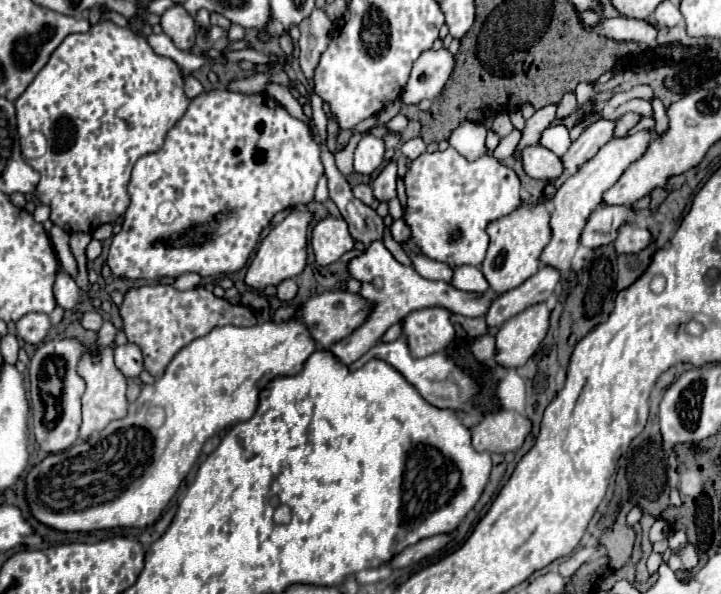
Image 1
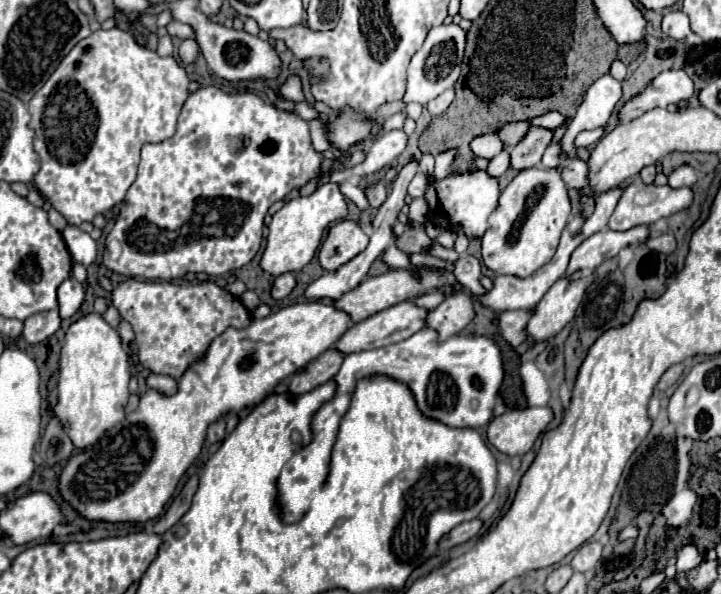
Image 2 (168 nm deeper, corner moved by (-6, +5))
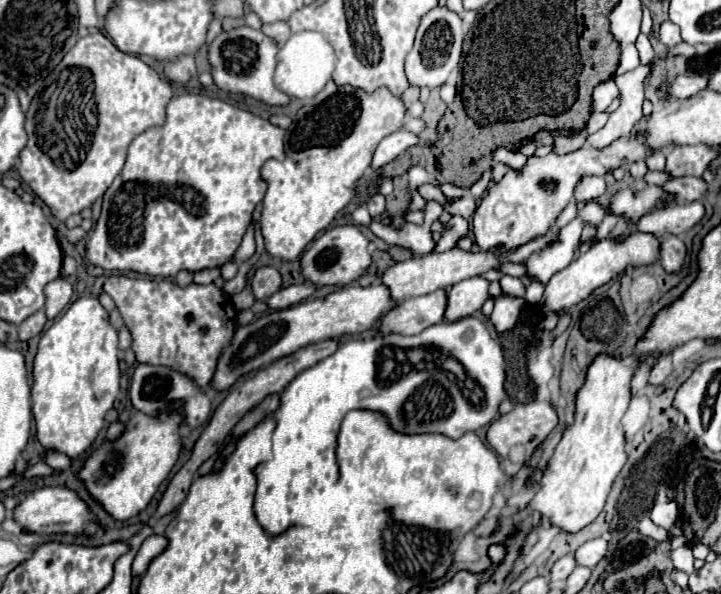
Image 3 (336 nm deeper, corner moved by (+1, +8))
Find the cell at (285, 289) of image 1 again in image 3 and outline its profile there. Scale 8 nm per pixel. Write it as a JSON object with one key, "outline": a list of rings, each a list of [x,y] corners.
{"outline":[[[273,266],[257,268],[251,280],[251,288],[257,300],[265,300],[281,288],[281,274]]]}

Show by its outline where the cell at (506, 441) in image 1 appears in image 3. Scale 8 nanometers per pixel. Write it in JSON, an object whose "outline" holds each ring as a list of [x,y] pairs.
{"outline":[[[533,400],[529,404],[517,404],[509,414],[495,420],[487,430],[487,442],[491,448],[503,458],[503,468],[509,476],[515,476],[535,454],[539,444],[545,442],[545,438],[551,434],[551,430],[557,426],[559,418],[551,402],[539,402]]]}

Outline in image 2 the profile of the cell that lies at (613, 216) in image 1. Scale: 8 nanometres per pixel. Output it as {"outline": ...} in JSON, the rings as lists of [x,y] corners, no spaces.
{"outline":[[[638,181],[624,189],[608,227],[614,231],[628,231],[628,227],[638,227],[640,223],[652,225],[658,219],[686,209],[690,203],[692,191],[688,187],[670,189],[668,185],[656,187]]]}

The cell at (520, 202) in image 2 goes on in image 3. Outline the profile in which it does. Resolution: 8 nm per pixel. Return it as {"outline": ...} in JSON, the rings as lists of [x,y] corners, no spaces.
{"outline":[[[631,132],[627,136],[613,140],[605,148],[593,148],[591,144],[585,144],[583,148],[565,156],[551,152],[543,158],[529,158],[527,166],[521,172],[509,170],[505,178],[499,184],[495,184],[487,192],[487,196],[483,196],[477,212],[473,214],[473,234],[479,248],[487,250],[495,244],[515,248],[545,234],[553,226],[561,210],[573,198],[573,190],[581,182],[581,178],[589,174],[605,176],[607,172],[613,172],[619,166],[645,160],[651,154],[653,148],[649,148],[645,132]]]}

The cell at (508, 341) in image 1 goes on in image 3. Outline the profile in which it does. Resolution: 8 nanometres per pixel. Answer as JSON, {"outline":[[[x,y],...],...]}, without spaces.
{"outline":[[[635,228],[629,230],[629,234],[623,240],[615,238],[605,238],[597,244],[593,244],[585,254],[575,258],[567,268],[557,272],[547,284],[545,284],[545,294],[543,294],[543,308],[561,312],[565,308],[575,306],[577,302],[585,300],[593,290],[599,286],[611,282],[613,278],[621,276],[629,268],[639,268],[639,266],[649,266],[659,260],[659,250],[661,250],[661,238],[653,236],[651,232],[637,232]]]}

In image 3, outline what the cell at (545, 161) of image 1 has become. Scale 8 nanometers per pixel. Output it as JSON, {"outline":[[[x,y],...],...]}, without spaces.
{"outline":[[[591,176],[591,178],[583,178],[579,182],[579,186],[575,188],[575,198],[579,204],[587,204],[597,200],[599,196],[605,194],[605,180],[599,176]]]}

